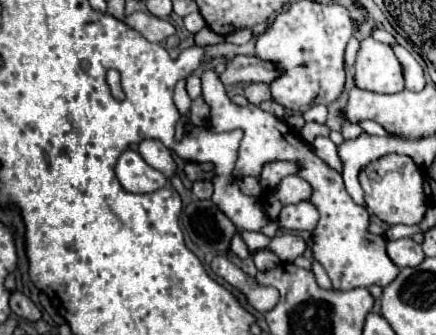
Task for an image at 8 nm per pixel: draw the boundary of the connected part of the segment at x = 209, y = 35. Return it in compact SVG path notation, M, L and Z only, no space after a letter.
M203 28L203 30L199 30L197 34L195 34L195 44L197 46L209 46L209 44L219 44L219 42L223 42L225 38L223 36L219 36L219 34L215 34L215 32L211 32L211 28Z

